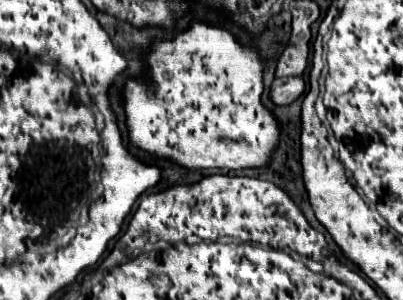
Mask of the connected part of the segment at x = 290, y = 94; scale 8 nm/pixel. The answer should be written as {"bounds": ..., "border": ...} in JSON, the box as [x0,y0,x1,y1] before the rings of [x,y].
{"bounds":[270,77,306,105],"border":[[[280,77],[280,79],[274,79],[270,97],[276,105],[290,105],[304,93],[304,87],[306,83],[302,77]]]}

